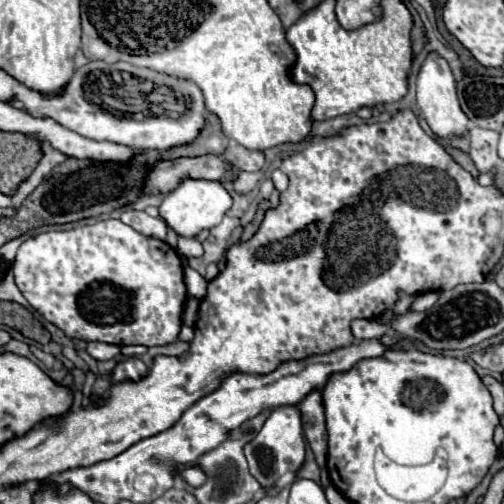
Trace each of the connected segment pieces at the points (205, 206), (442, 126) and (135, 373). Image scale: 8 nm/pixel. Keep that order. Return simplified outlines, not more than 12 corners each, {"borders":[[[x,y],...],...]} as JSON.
{"borders":[[[185,180],[159,216],[177,236],[217,226],[231,196],[223,184]],[[429,54],[417,106],[439,138],[467,136],[449,64]],[[139,358],[115,366],[113,380],[139,380],[147,366]]]}

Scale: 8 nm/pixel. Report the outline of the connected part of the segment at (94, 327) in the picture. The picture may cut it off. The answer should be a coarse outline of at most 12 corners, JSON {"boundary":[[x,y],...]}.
{"boundary":[[103,220],[17,250],[15,282],[69,338],[177,340],[183,266]]}

